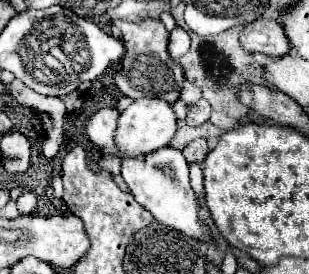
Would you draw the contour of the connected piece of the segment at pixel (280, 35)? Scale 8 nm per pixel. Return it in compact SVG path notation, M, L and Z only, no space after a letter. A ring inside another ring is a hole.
M256 19L246 25L240 43L250 53L266 53L272 57L284 57L292 51L284 27L274 19Z

